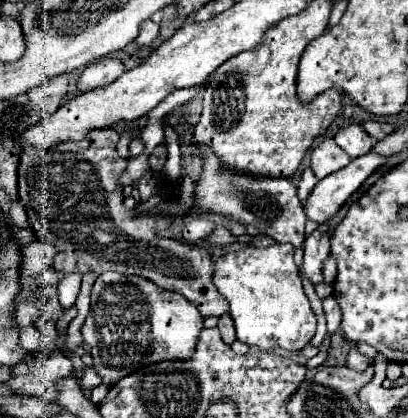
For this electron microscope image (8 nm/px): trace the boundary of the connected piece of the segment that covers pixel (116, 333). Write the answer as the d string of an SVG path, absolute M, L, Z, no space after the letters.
M113 274L107 278L109 280L105 280L105 276L99 276L95 280L91 290L91 308L81 326L83 340L91 348L89 352L93 356L97 374L103 378L103 384L113 386L121 378L155 362L191 360L191 356L195 354L199 332L203 330L203 316L191 302L187 302L187 298L183 298L177 292L167 292L141 276Z

